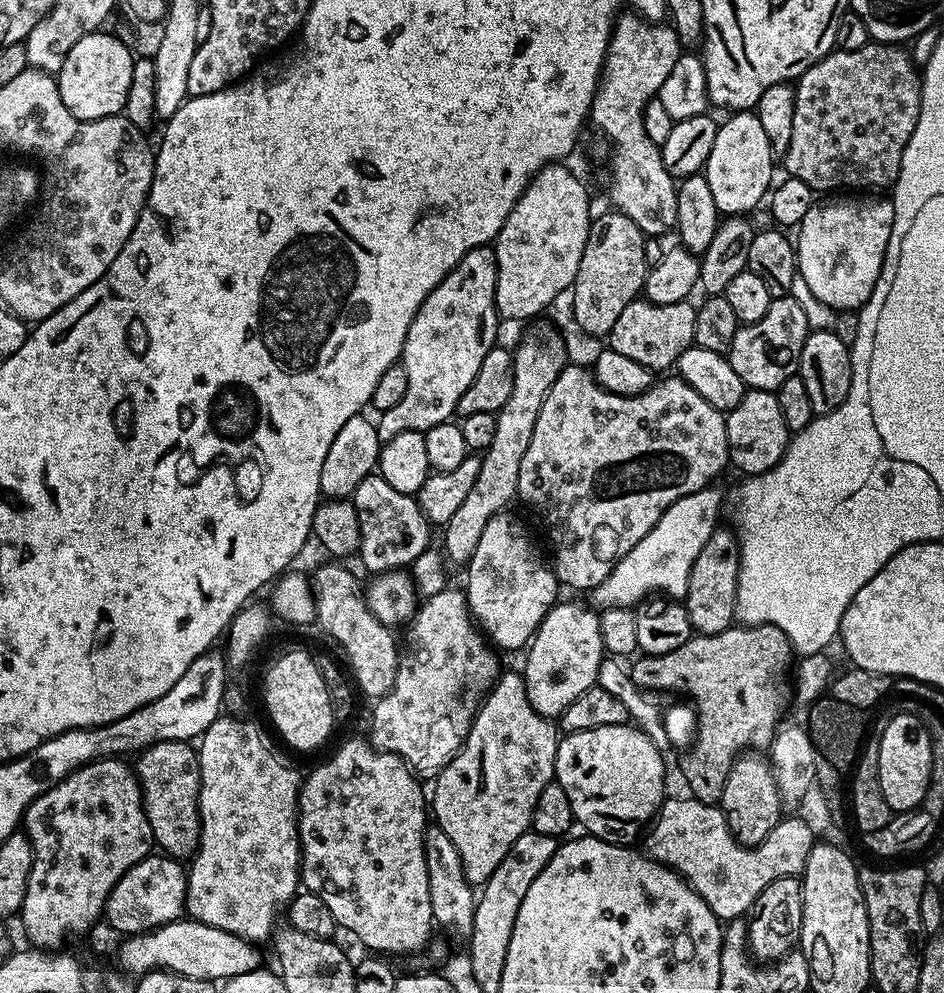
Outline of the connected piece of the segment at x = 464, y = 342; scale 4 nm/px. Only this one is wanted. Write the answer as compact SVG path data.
M485 246L483 248L470 250L470 254L466 254L466 258L462 258L462 262L458 262L458 266L454 270L450 270L450 274L446 274L446 278L442 278L442 282L438 282L438 286L434 286L434 290L430 290L430 294L426 298L426 302L422 302L422 306L418 310L418 314L414 314L414 322L410 324L410 330L406 334L404 354L402 357L402 363L406 370L406 394L395 406L390 406L390 410L379 413L378 419L375 421L380 441L383 442L390 438L395 438L398 434L406 434L406 430L426 433L434 426L449 423L449 421L456 416L458 398L462 398L462 394L466 394L466 390L470 386L470 382L474 382L474 374L478 374L478 369L482 367L482 358L486 358L486 354L490 354L490 350L497 347L498 344L498 340L496 340L496 327L501 327L502 321L500 313L496 310L497 286L498 266L496 265L496 249L492 246Z

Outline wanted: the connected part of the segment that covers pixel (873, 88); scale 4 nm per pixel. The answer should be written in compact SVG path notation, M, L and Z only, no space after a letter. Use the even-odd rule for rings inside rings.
M870 42L866 46L862 46L862 50L833 50L829 52L826 58L822 58L814 66L810 66L810 70L806 70L800 79L795 81L794 127L791 132L788 152L782 157L785 173L806 182L817 193L824 192L820 194L828 194L833 190L884 190L895 184L898 170L902 166L902 154L906 150L906 142L910 142L910 134L914 134L914 126L918 126L921 79L921 73L918 71L917 65L912 63L911 55L899 44Z

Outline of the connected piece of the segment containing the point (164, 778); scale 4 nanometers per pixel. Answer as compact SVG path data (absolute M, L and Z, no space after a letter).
M187 740L158 742L135 757L134 771L144 796L155 847L163 855L191 858L200 846L200 757Z

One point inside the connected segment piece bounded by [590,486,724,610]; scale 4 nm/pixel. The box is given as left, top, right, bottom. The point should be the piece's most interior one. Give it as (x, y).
(662, 563)

